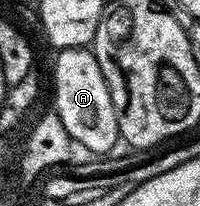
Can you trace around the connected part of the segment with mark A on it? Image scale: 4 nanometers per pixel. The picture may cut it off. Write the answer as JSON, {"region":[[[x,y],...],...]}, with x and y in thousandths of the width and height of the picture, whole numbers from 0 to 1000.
{"region":[[[435,228],[310,233],[275,267],[280,316],[260,330],[260,447],[280,461],[270,539],[350,680],[385,704],[400,694],[440,738],[550,733],[600,680],[600,617],[480,267]]]}

